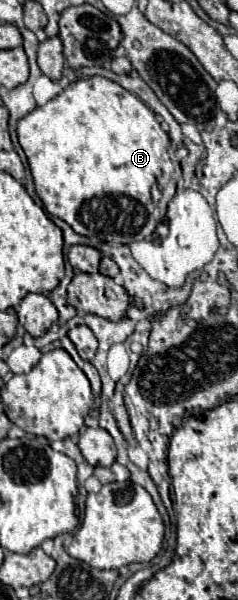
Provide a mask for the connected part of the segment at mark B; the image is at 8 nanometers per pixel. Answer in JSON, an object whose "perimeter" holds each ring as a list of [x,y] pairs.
{"perimeter":[[[88,77],[88,79],[78,79],[74,83],[70,83],[58,97],[54,97],[52,101],[48,101],[46,105],[34,109],[32,113],[28,113],[24,119],[18,121],[18,141],[26,153],[28,165],[30,165],[30,173],[34,177],[34,185],[36,185],[36,195],[40,197],[40,201],[44,203],[46,211],[52,217],[58,217],[62,221],[66,221],[78,235],[84,237],[96,237],[108,243],[116,243],[116,245],[128,245],[134,241],[144,241],[146,237],[150,237],[156,229],[156,225],[164,219],[166,213],[166,205],[170,203],[170,199],[176,193],[176,181],[180,179],[180,171],[176,169],[174,161],[172,161],[172,149],[170,149],[170,137],[168,133],[160,127],[154,111],[150,107],[146,107],[138,97],[134,97],[132,93],[128,93],[126,89],[122,89],[118,83],[106,79],[106,77]]]}

